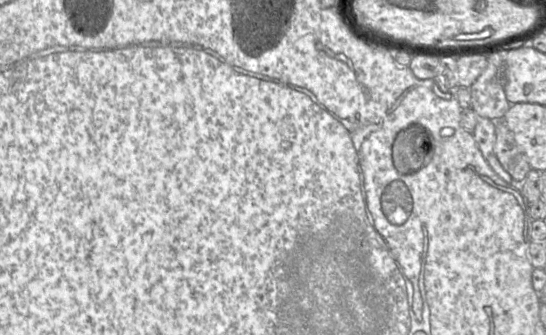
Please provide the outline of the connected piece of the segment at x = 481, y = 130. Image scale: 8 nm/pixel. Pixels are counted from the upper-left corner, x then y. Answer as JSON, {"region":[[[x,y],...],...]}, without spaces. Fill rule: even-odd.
{"region":[[[479,117],[473,131],[474,140],[491,168],[507,183],[512,183],[512,176],[502,167],[494,152],[496,142],[496,122]]]}

